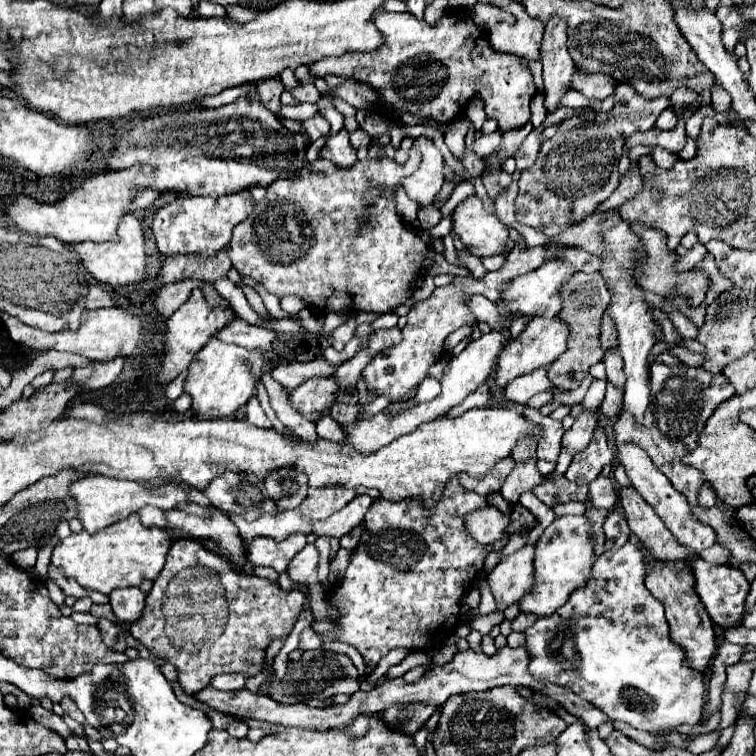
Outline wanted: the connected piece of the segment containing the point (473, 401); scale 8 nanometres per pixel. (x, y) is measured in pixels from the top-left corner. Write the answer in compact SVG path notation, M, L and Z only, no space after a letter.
M483 382L473 394L469 394L461 404L457 404L455 408L451 408L447 414L443 414L445 418L449 418L449 416L459 416L459 414L463 414L463 412L467 412L467 410L471 410L471 408L487 408L489 406L489 398L491 398L491 394L489 394L489 384L487 382Z

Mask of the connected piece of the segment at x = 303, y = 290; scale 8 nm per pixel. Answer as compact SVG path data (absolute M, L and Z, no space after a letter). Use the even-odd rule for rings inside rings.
M411 146L407 154L409 154L407 162L403 162L403 164L399 164L395 158L365 158L365 160L355 162L349 168L339 168L337 164L333 164L329 160L317 158L315 162L309 164L309 168L305 168L299 174L299 178L293 178L293 180L279 178L279 180L275 180L267 188L267 196L261 202L255 204L253 214L233 228L233 238L231 238L229 246L227 246L227 254L229 254L235 270L241 276L253 278L259 286L263 286L269 294L273 294L277 298L283 298L283 296L289 296L289 294L291 296L299 296L299 298L303 298L305 306L319 308L319 310L325 310L325 312L331 312L331 310L339 310L339 312L341 310L351 310L351 312L381 314L381 312L391 312L397 306L405 304L413 296L413 292L419 288L419 284L423 282L423 276L425 276L423 260L425 260L425 254L429 252L429 244L425 244L423 238L415 230L407 230L407 226L403 226L403 220L401 220L401 216L395 210L395 196L397 196L397 190L401 190L401 180L407 178L409 174L413 174L419 168L419 164L421 164L421 152L415 146ZM371 188L381 188L381 194L375 196L373 200L367 200L365 198L365 190L369 192Z

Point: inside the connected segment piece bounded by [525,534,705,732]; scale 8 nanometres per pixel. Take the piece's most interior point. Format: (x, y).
(609, 643)

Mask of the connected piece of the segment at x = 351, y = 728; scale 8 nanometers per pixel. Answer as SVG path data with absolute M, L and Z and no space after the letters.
M361 714L361 716L355 718L355 722L351 722L349 726L345 726L343 732L349 732L349 734L355 736L355 738L365 736L367 730L369 730L369 720L371 720L371 718L373 718L373 716L369 716L369 714Z

